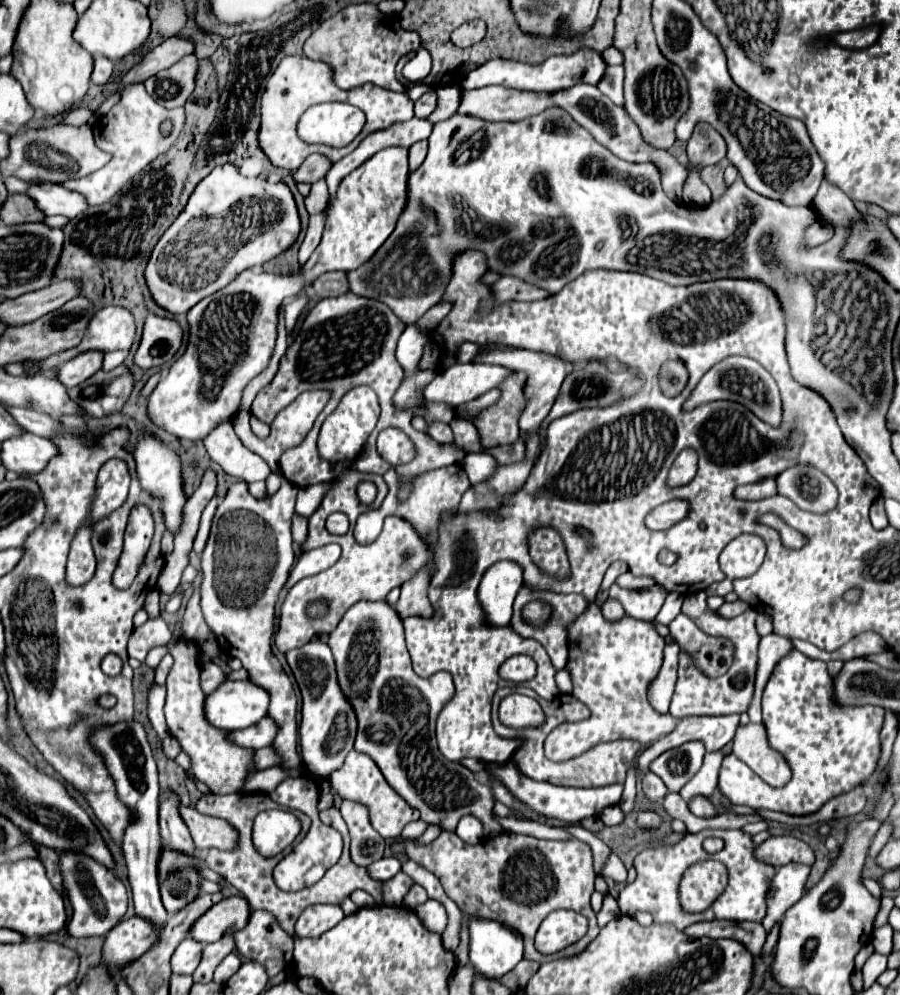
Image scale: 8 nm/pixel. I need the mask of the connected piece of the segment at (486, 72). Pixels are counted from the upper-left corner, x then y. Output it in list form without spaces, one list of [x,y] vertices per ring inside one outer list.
[[[582,47],[574,51],[572,55],[552,55],[540,65],[526,65],[518,61],[506,61],[506,59],[492,59],[478,69],[472,69],[464,81],[460,83],[462,89],[480,89],[488,85],[504,85],[504,87],[514,87],[514,89],[526,89],[526,91],[558,91],[572,87],[576,83],[590,83],[598,85],[600,79],[606,73],[606,61],[602,55],[590,47]]]

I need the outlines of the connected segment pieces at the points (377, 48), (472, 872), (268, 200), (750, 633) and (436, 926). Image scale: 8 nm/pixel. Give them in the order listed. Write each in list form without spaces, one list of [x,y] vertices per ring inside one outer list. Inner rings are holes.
[[[358,3],[348,5],[334,17],[326,19],[304,43],[304,55],[308,59],[330,63],[334,69],[334,81],[340,89],[374,83],[390,91],[406,91],[406,87],[394,77],[394,67],[402,55],[418,49],[418,43],[418,33],[406,31],[400,25],[398,15],[384,15],[374,3]]]
[[[442,831],[438,839],[428,845],[420,845],[414,839],[394,841],[394,853],[406,853],[408,859],[416,861],[430,873],[434,873],[446,895],[458,903],[468,915],[480,915],[510,925],[524,937],[524,959],[532,961],[554,961],[558,955],[542,955],[534,947],[534,935],[542,917],[556,909],[572,909],[582,913],[590,927],[582,937],[582,949],[598,935],[596,913],[590,909],[590,895],[594,891],[594,867],[592,849],[588,843],[572,837],[568,841],[536,839],[530,835],[502,833],[486,837],[478,845],[468,845],[454,831]]]
[[[224,163],[216,167],[206,179],[198,183],[186,209],[170,225],[170,229],[160,237],[158,245],[146,267],[146,283],[154,301],[166,311],[180,315],[190,311],[204,297],[220,291],[230,281],[234,281],[244,269],[254,265],[264,265],[266,261],[284,253],[300,233],[300,217],[294,197],[286,183],[270,183],[264,177],[244,177],[238,173],[234,163]]]
[[[692,593],[684,599],[682,613],[688,615],[698,629],[702,629],[708,635],[714,637],[728,637],[736,647],[736,659],[730,671],[718,679],[706,679],[702,677],[694,667],[688,655],[680,655],[680,667],[678,667],[678,683],[676,691],[670,703],[670,715],[676,719],[690,717],[690,715],[730,715],[730,713],[744,713],[750,707],[752,695],[754,695],[754,679],[756,679],[756,667],[758,667],[758,641],[760,635],[754,627],[756,611],[750,609],[734,619],[726,619],[712,611],[706,605],[706,593]]]
[[[428,899],[426,903],[418,905],[418,907],[414,909],[414,913],[418,913],[418,917],[422,917],[422,923],[424,923],[428,929],[434,929],[434,931],[438,931],[438,933],[444,931],[448,917],[446,917],[446,909],[444,909],[444,905],[442,905],[440,901]]]

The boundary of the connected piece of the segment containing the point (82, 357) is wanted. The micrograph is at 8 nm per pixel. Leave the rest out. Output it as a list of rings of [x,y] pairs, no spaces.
[[[86,351],[80,353],[76,357],[72,357],[68,363],[64,363],[58,371],[58,379],[70,389],[76,387],[80,383],[84,383],[86,379],[90,379],[96,371],[102,369],[102,359],[104,353],[98,351]]]

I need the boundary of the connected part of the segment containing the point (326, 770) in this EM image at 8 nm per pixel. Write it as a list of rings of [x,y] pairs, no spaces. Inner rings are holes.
[[[306,643],[304,647],[292,649],[290,653],[286,653],[286,659],[302,693],[300,745],[302,745],[304,765],[314,775],[326,779],[334,769],[342,765],[344,757],[354,747],[354,737],[358,727],[356,713],[338,685],[336,665],[328,645]]]

